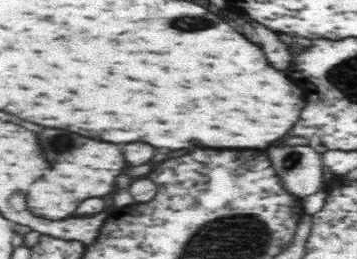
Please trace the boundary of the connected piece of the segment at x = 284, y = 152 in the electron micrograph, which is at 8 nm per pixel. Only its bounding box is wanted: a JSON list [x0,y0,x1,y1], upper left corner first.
[269,145,323,197]

